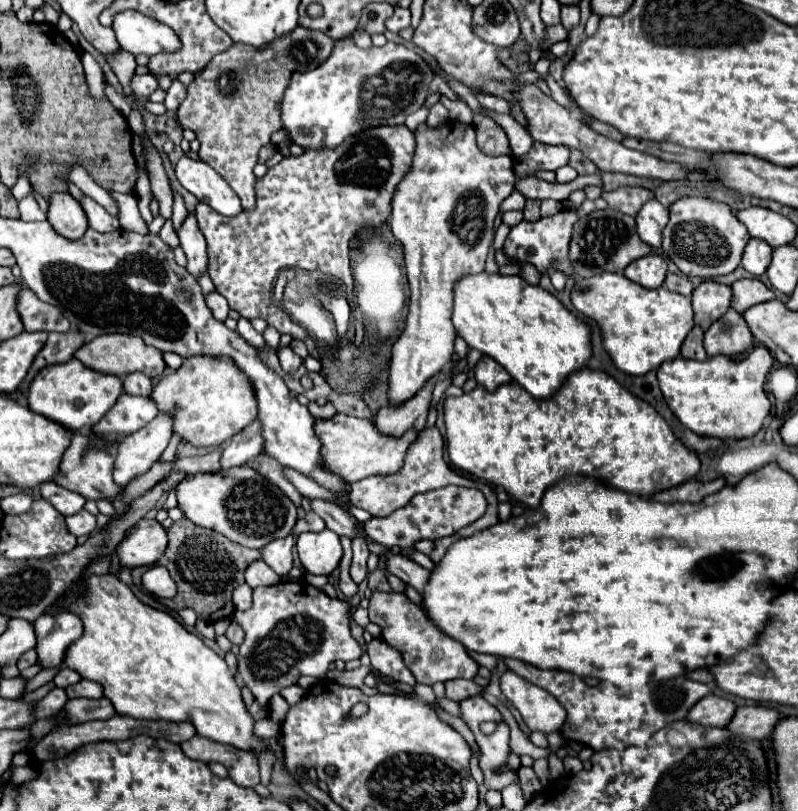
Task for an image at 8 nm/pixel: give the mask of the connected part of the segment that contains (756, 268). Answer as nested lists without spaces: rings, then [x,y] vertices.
[[[750,239],[742,255],[742,267],[752,275],[762,275],[766,273],[770,259],[772,259],[772,247],[768,247],[768,243],[760,239]]]

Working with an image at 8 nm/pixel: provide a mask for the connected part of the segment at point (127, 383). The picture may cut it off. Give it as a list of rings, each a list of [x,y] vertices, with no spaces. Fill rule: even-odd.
[[[130,373],[124,377],[124,391],[128,395],[150,395],[152,381],[144,373]]]

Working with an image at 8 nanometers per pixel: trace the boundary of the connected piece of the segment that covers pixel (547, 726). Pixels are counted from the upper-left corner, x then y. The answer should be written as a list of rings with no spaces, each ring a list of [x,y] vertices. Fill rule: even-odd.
[[[506,671],[500,677],[500,689],[504,697],[518,709],[530,731],[542,731],[546,735],[560,731],[566,711],[560,707],[554,695],[528,683],[526,679],[520,679],[520,675],[514,671]]]

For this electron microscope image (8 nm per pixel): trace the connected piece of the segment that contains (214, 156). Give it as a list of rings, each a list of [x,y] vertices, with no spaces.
[[[296,27],[296,31],[290,31],[260,49],[246,43],[232,43],[226,51],[214,55],[212,61],[204,67],[204,71],[198,73],[192,85],[188,87],[188,95],[178,109],[178,121],[182,127],[192,129],[196,133],[196,139],[200,141],[200,151],[198,151],[200,161],[212,165],[226,179],[226,183],[240,197],[242,207],[252,207],[254,203],[256,177],[252,169],[258,163],[258,151],[264,145],[268,145],[270,135],[280,129],[280,101],[284,89],[288,87],[288,79],[292,77],[294,71],[316,69],[320,61],[328,59],[330,51],[332,51],[330,37],[326,37],[320,31],[312,31],[304,27]]]

